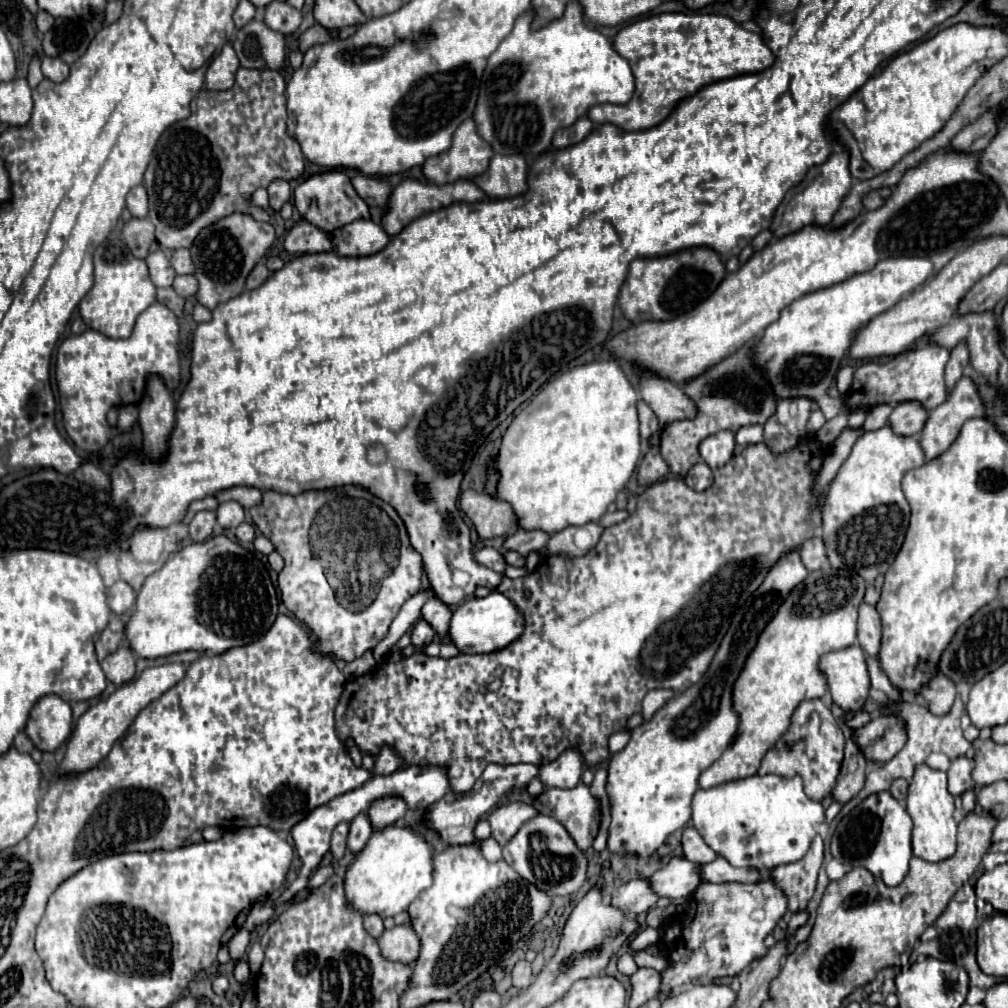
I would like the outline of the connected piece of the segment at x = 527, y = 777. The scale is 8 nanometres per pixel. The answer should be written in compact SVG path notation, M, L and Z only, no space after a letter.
M488 764L486 770L482 772L480 780L476 780L474 788L464 792L464 794L454 794L448 792L442 800L438 800L436 804L432 804L426 812L426 820L428 824L442 836L442 840L450 842L450 844L478 844L480 850L484 852L486 860L502 860L502 848L496 840L484 840L478 842L474 836L474 826L476 822L490 810L494 810L500 800L512 790L512 788L526 788L530 784L532 778L538 776L538 768L534 764L510 764L510 766L500 766L500 764Z

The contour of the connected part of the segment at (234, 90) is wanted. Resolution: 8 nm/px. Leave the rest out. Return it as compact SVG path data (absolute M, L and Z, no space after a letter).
M238 68L236 84L230 90L214 92L202 88L190 104L192 108L190 118L180 120L164 130L144 176L144 186L150 198L148 218L156 228L156 240L160 248L166 250L190 248L202 228L234 212L244 212L260 222L268 222L268 212L248 202L250 194L256 188L268 188L268 184L276 178L298 180L304 174L302 150L298 142L286 134L288 114L284 94L286 82L280 76L280 72L270 68L264 70Z

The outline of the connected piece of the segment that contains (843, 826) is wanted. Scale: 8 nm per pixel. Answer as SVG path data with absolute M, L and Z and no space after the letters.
M878 792L868 796L860 806L856 806L848 816L842 818L832 836L832 856L850 866L864 866L886 886L896 886L908 874L908 864L912 858L912 818L906 808L890 794Z

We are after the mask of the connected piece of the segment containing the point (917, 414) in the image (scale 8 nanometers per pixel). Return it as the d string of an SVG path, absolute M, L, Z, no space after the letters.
M910 400L910 402L902 402L894 408L892 416L888 418L888 424L894 428L896 434L918 436L924 428L926 420L928 420L928 410L920 402Z

